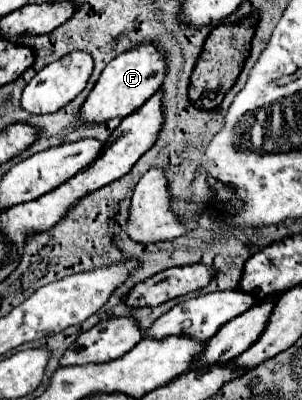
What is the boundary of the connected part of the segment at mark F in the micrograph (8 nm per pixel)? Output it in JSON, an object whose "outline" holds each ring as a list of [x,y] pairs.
{"outline":[[[148,43],[138,45],[138,47],[118,55],[114,61],[110,61],[104,67],[104,71],[102,71],[100,79],[96,81],[94,89],[90,91],[88,99],[82,103],[76,125],[100,125],[110,119],[128,117],[160,89],[164,71],[166,71],[166,63],[162,59],[162,53],[154,45],[148,45]]]}

